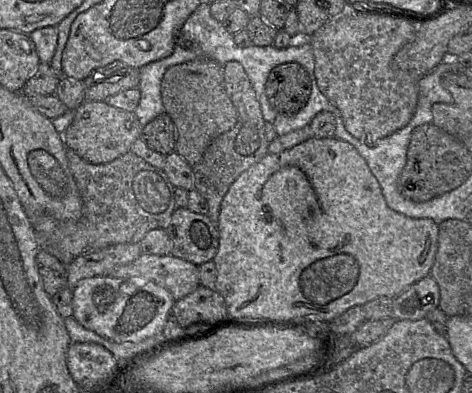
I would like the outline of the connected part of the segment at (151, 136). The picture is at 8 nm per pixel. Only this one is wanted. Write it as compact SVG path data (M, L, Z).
M165 113L144 125L140 138L149 149L164 156L175 150L175 126Z

